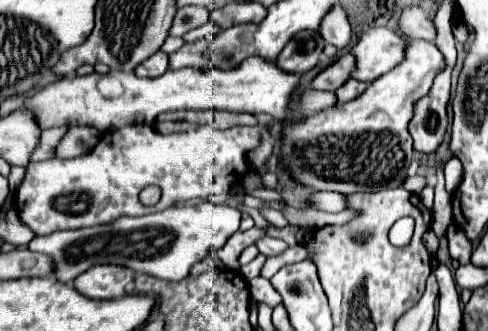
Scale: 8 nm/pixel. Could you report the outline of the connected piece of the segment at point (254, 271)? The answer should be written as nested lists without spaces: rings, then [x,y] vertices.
[[[258,254],[250,264],[246,264],[246,266],[242,266],[242,268],[240,268],[242,276],[244,276],[246,280],[252,280],[252,278],[260,276],[260,270],[262,270],[264,262],[266,262],[266,256],[260,256],[260,254]]]

